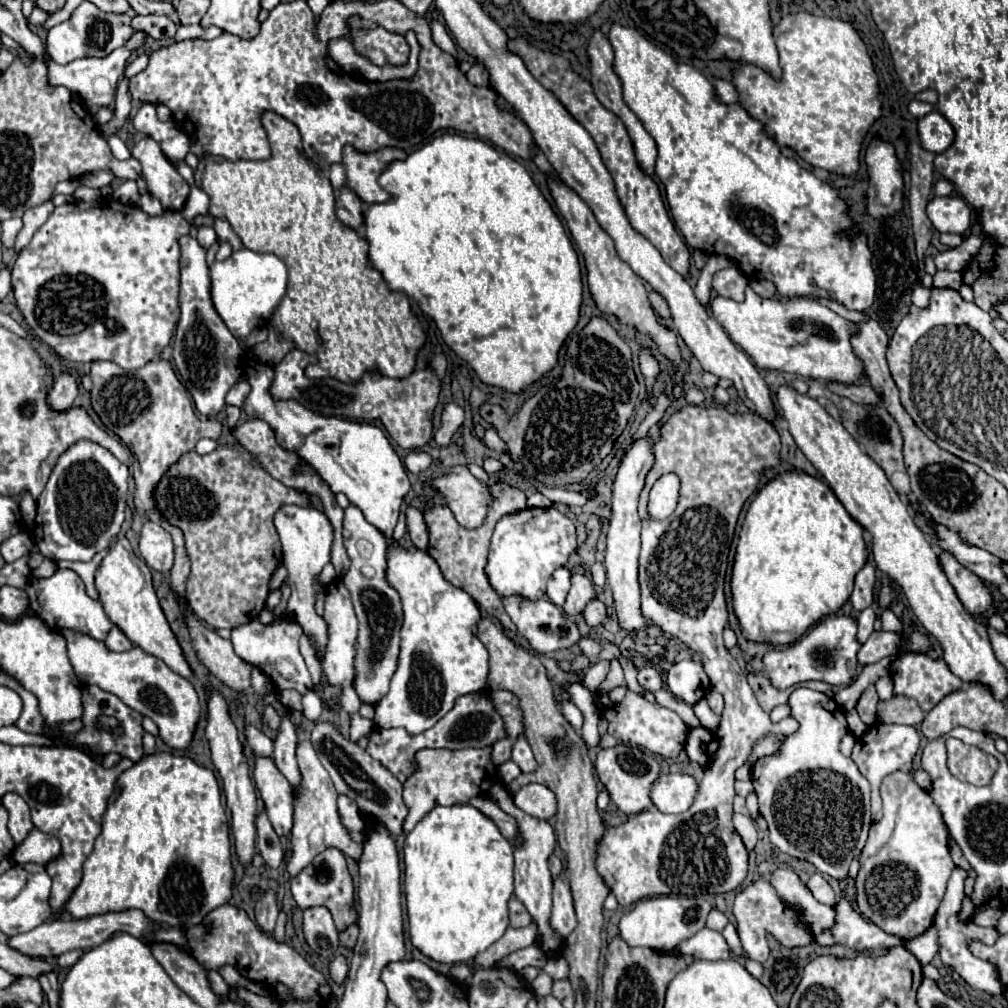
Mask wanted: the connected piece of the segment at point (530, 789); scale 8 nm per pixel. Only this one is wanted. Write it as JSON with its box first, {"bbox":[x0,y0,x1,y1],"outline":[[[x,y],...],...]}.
{"bbox":[512,784,556,820],"outline":[[[528,784],[528,786],[522,786],[512,798],[522,812],[534,818],[550,820],[556,814],[556,798],[548,786]]]}

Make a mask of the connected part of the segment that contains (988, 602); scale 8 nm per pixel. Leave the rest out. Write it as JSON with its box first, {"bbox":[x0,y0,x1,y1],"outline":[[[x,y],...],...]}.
{"bbox":[938,550,994,620],"outline":[[[942,550],[938,560],[940,560],[942,570],[946,572],[946,578],[954,586],[956,596],[964,604],[964,608],[974,618],[980,620],[994,604],[990,586],[982,578],[976,578],[976,574],[972,574],[968,568],[960,566],[960,562],[956,562],[956,558],[952,558],[952,554],[944,554],[944,550]]]}

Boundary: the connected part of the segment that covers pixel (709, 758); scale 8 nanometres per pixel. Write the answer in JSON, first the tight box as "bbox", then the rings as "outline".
{"bbox":[686,728,718,768],"outline":[[[692,728],[686,740],[686,754],[692,762],[702,768],[708,768],[716,760],[718,738],[706,728]]]}

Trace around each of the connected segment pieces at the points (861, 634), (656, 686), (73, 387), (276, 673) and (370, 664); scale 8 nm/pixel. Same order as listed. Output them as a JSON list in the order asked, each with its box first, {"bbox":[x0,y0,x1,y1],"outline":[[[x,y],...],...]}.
[{"bbox":[858,608,876,644],"outline":[[[866,608],[858,614],[858,640],[864,644],[868,640],[868,636],[874,632],[874,620],[876,620],[876,612],[872,608]]]},{"bbox":[638,664,664,690],"outline":[[[646,664],[638,670],[638,682],[648,688],[648,690],[660,690],[664,688],[664,678],[662,678],[662,672],[658,670],[658,666],[654,664]]]},{"bbox":[48,374,78,412],"outline":[[[60,374],[52,390],[48,392],[48,406],[56,412],[70,410],[74,404],[74,398],[78,396],[78,382],[70,374]]]},{"bbox":[232,614,312,694],"outline":[[[284,614],[274,624],[262,624],[258,620],[252,620],[244,626],[234,628],[232,630],[232,644],[234,644],[234,652],[244,662],[260,668],[266,676],[272,678],[272,682],[278,688],[282,688],[282,690],[294,688],[300,694],[306,694],[312,688],[312,682],[310,682],[310,672],[304,664],[304,658],[298,652],[298,638],[300,636],[302,636],[302,626],[290,614]]]},{"bbox":[342,506,402,704],"outline":[[[348,506],[344,512],[344,546],[352,560],[350,570],[342,576],[342,582],[352,594],[354,612],[358,616],[358,640],[356,640],[356,662],[354,662],[354,690],[362,704],[376,704],[388,692],[390,678],[396,670],[398,642],[402,626],[402,604],[396,590],[386,582],[386,538],[372,524],[366,522],[364,514],[356,506]]]}]

